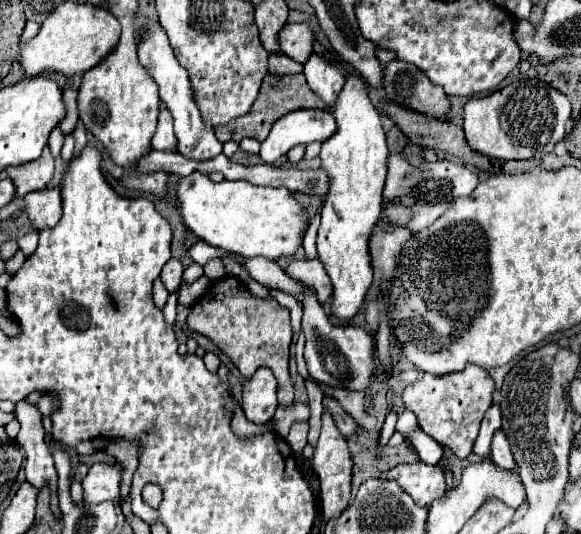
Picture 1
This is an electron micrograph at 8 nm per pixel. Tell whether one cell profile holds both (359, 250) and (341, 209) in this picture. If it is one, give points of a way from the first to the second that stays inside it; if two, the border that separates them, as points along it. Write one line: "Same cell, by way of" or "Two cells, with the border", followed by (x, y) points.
Same cell, by way of (349, 226)

